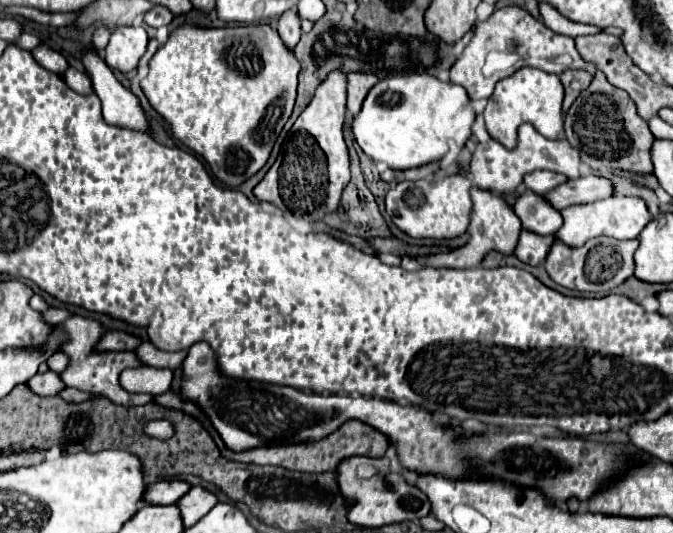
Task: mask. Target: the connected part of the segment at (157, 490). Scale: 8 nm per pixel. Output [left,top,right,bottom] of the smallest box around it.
[146,480,190,504]

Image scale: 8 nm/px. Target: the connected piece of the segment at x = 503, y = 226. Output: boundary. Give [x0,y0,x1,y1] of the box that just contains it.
[430,188,522,268]

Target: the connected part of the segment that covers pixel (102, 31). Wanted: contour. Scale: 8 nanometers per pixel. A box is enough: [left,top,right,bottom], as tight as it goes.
[92,28,110,50]

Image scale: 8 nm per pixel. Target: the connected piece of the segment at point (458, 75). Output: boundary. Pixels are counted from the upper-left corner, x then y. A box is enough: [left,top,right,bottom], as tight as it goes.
[450,6,594,100]

